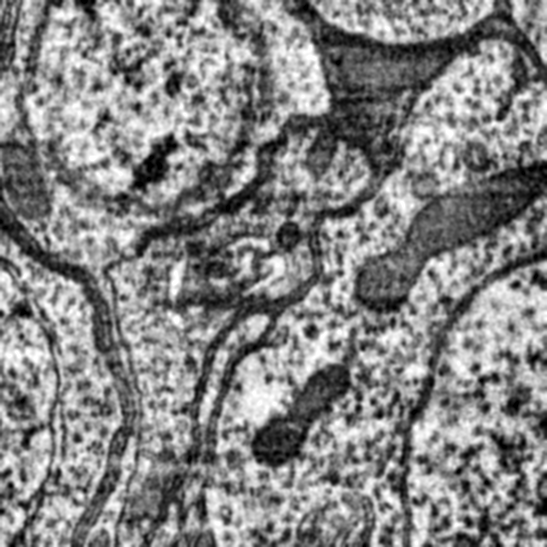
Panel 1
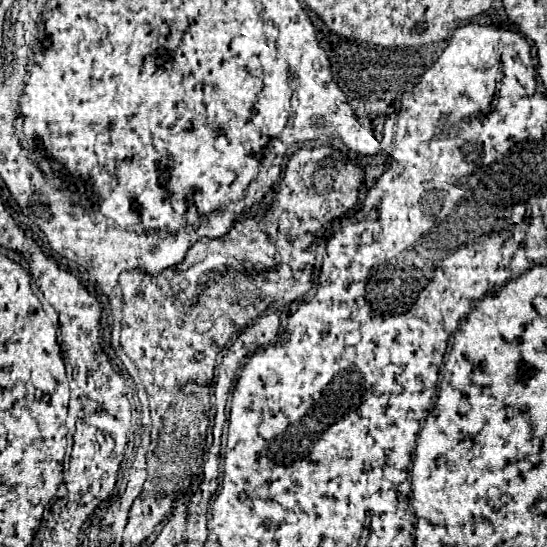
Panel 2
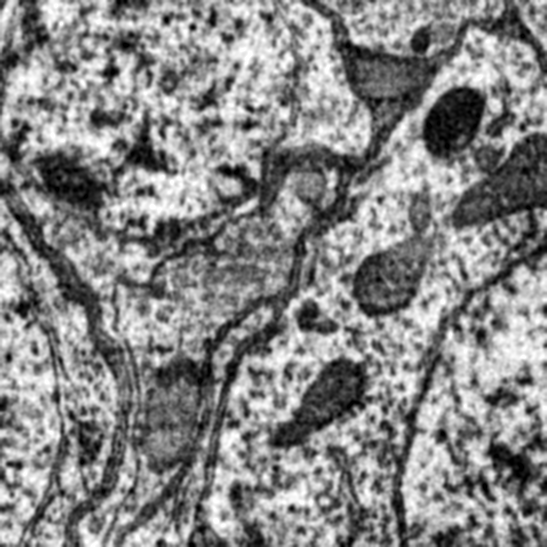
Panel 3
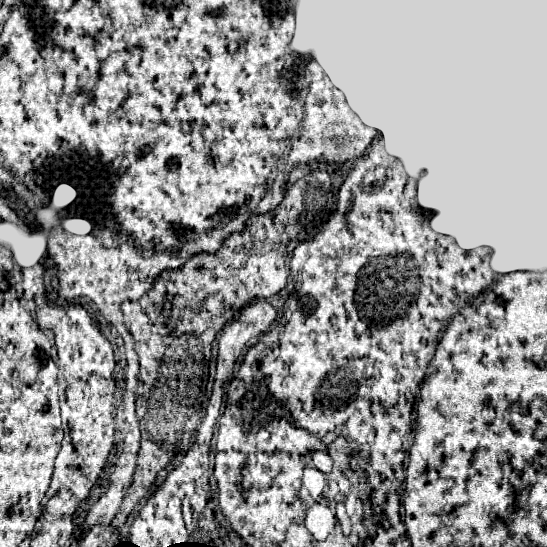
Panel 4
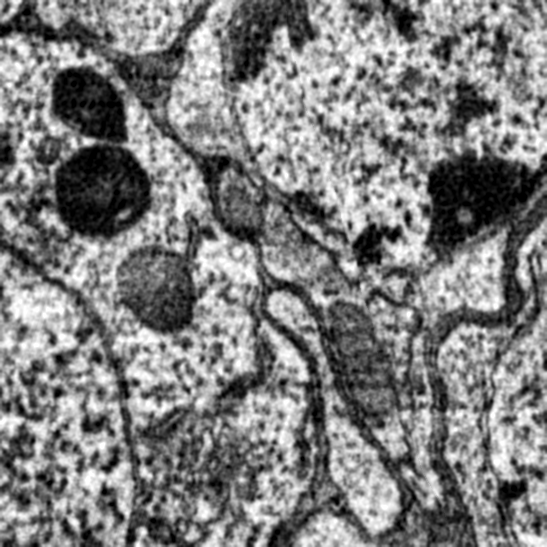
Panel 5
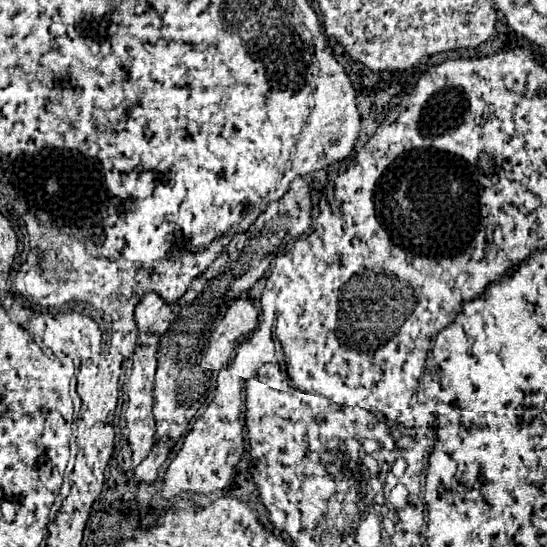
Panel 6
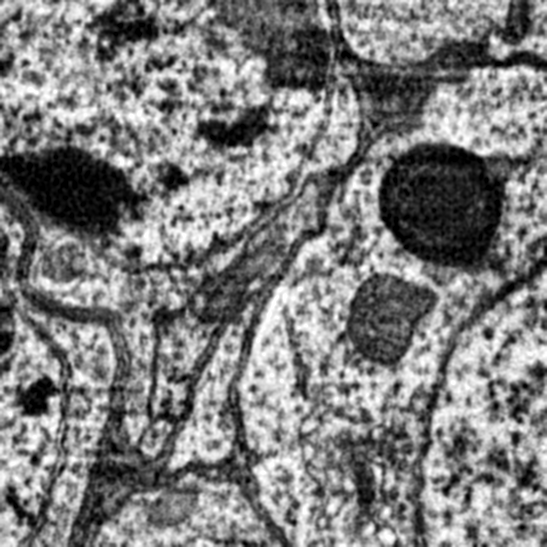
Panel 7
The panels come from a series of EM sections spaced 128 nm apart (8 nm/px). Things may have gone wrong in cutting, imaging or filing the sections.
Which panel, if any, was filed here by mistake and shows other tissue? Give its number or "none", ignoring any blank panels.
none

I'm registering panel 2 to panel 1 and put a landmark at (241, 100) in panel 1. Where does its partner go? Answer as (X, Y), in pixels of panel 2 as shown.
(250, 106)

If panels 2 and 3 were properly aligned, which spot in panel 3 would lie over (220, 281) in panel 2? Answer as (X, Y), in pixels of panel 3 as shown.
(211, 275)

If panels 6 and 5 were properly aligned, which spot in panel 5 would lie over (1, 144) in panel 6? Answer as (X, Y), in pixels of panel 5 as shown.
(536, 155)

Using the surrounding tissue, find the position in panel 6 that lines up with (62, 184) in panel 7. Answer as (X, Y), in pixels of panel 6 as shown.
(50, 184)

